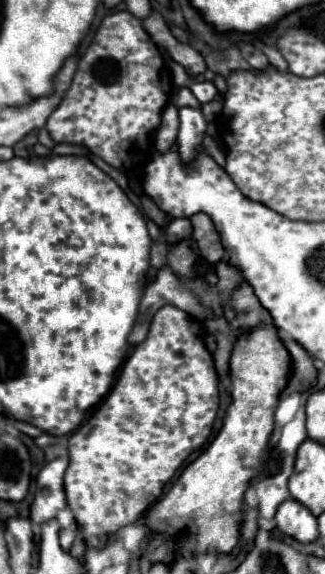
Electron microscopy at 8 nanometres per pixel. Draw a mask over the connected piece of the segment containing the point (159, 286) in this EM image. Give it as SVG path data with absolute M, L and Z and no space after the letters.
M162 267L158 271L156 281L146 287L146 293L140 301L140 313L138 313L138 319L132 327L132 333L128 337L128 341L132 345L142 343L146 339L154 313L164 305L174 305L174 307L178 307L178 309L182 309L198 319L212 315L212 311L202 307L198 303L198 299L178 281L178 277L170 271L170 267Z

